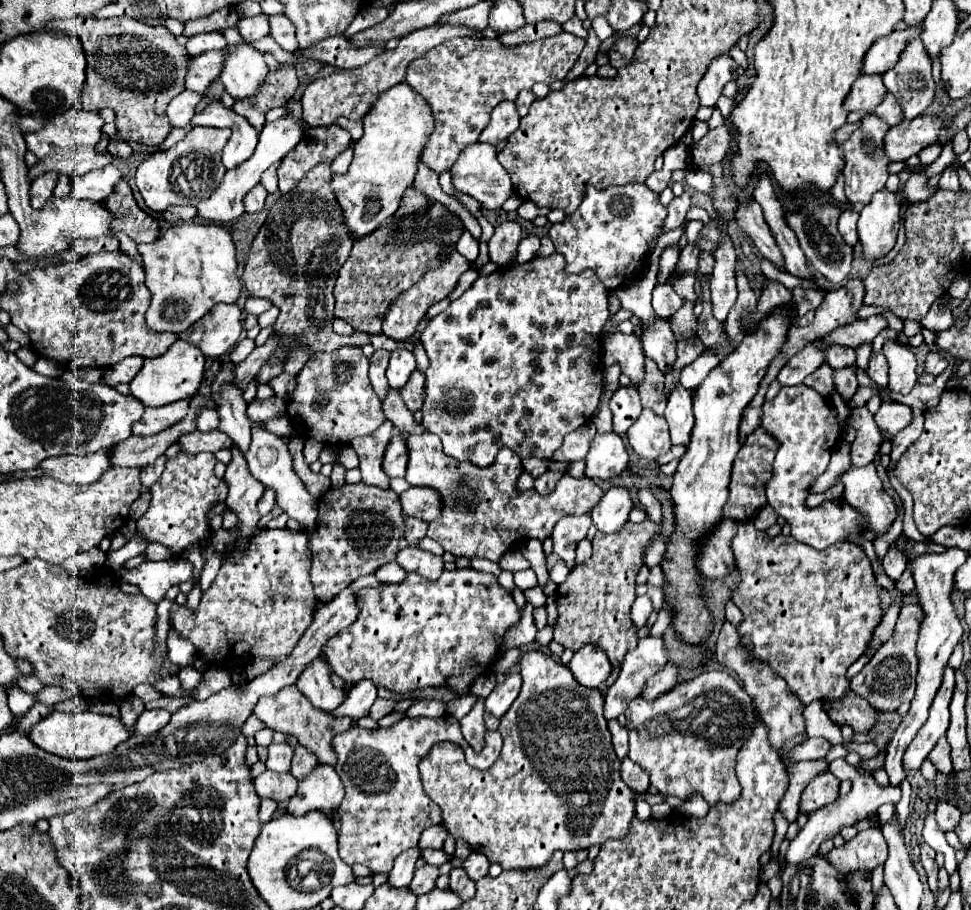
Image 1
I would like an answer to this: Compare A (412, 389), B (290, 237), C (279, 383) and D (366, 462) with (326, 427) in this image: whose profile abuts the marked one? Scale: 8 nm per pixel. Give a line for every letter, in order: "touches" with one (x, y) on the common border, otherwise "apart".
A: apart
B: touches (335, 349)
C: touches (294, 389)
D: touches (368, 433)

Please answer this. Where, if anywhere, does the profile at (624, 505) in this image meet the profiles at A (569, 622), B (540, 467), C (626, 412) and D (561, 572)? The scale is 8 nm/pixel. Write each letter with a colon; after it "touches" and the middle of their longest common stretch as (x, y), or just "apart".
A: touches (612, 533)
B: apart
C: apart
D: apart

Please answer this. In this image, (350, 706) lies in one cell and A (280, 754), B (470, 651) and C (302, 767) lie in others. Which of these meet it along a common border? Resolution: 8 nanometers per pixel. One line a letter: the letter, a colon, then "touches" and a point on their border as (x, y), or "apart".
A: apart
B: touches (368, 680)
C: apart

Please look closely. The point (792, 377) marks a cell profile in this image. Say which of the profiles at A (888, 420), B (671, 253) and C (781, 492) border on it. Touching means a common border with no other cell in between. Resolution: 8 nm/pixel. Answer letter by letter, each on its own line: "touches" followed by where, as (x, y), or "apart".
A: apart
B: apart
C: touches (791, 385)

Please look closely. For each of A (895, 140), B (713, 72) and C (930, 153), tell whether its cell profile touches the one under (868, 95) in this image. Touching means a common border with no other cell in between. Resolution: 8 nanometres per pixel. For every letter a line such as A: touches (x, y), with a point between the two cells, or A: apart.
A: apart
B: apart
C: apart

